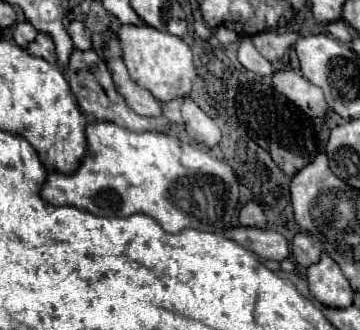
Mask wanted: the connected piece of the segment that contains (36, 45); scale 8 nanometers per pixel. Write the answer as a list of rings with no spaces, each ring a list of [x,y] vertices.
[[[39,33],[37,39],[27,47],[27,51],[31,55],[37,55],[37,57],[43,57],[47,63],[51,65],[57,65],[57,53],[55,53],[55,45],[53,45],[53,39],[49,37],[49,33]]]

